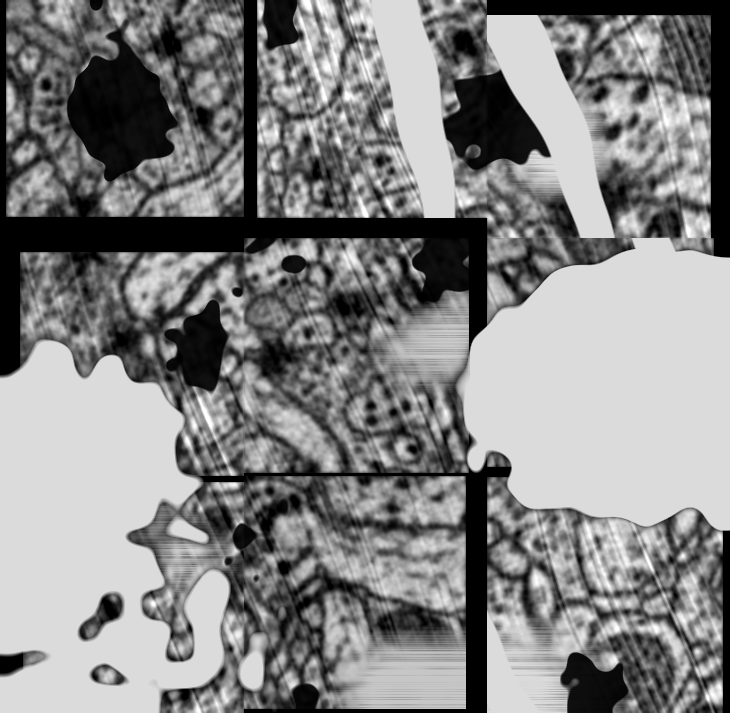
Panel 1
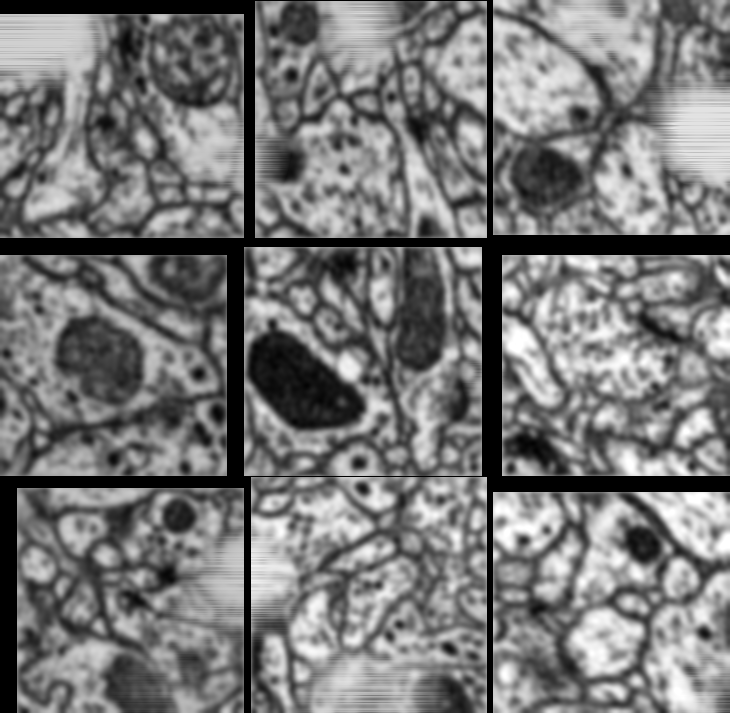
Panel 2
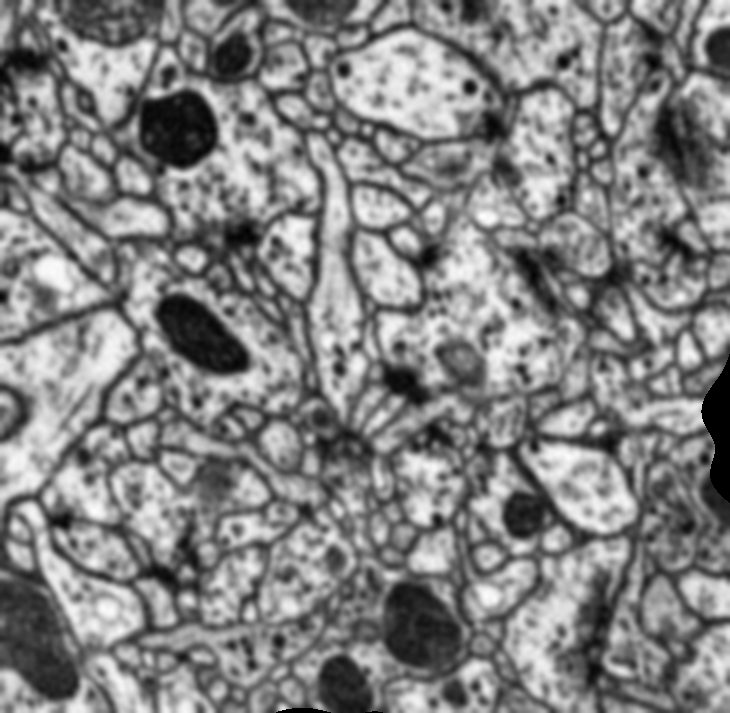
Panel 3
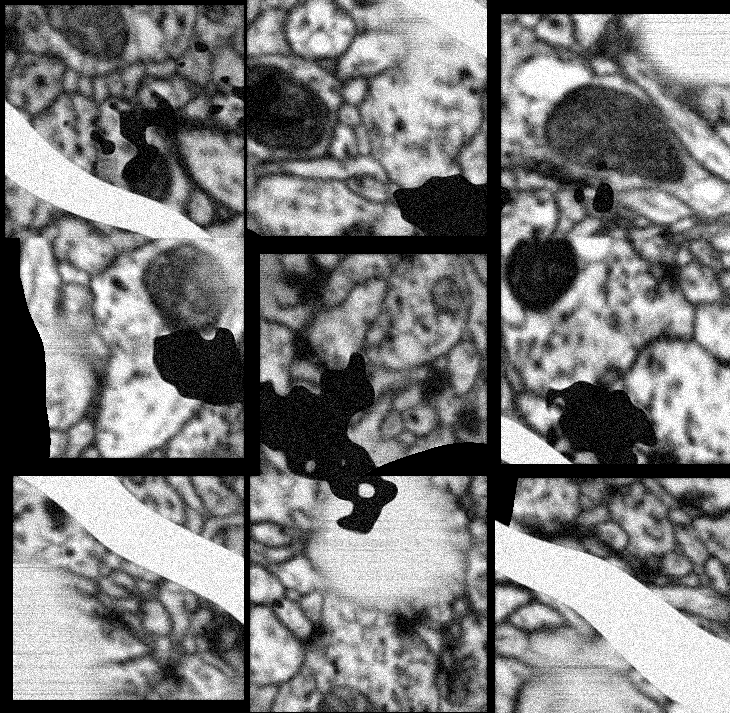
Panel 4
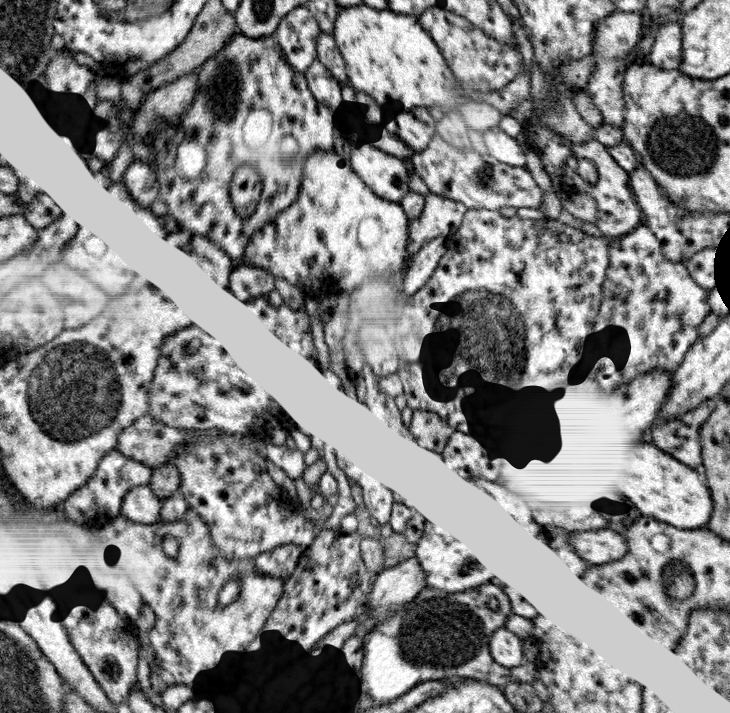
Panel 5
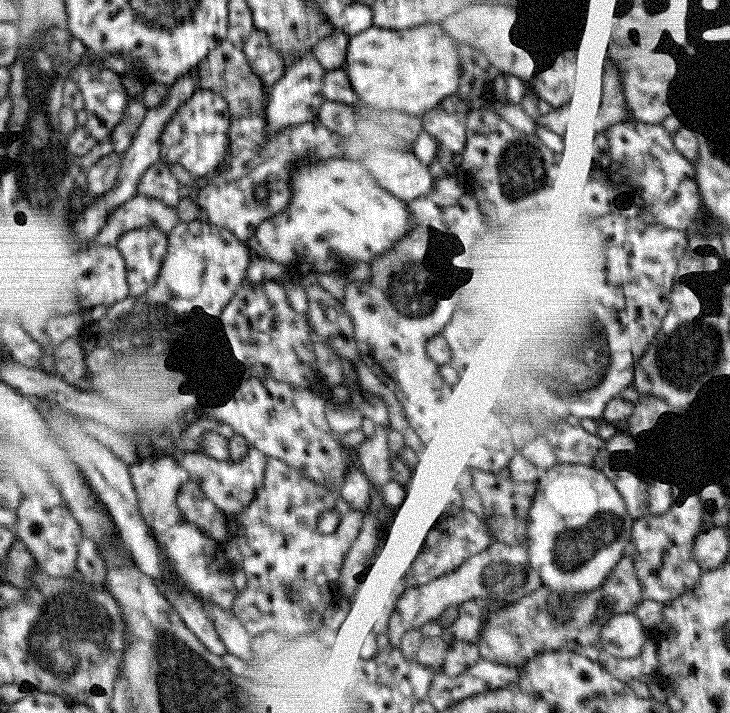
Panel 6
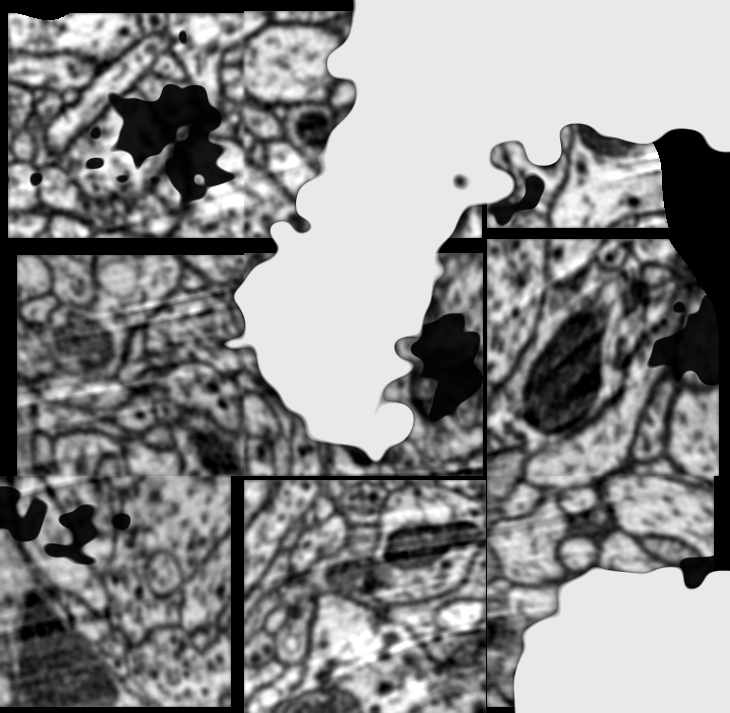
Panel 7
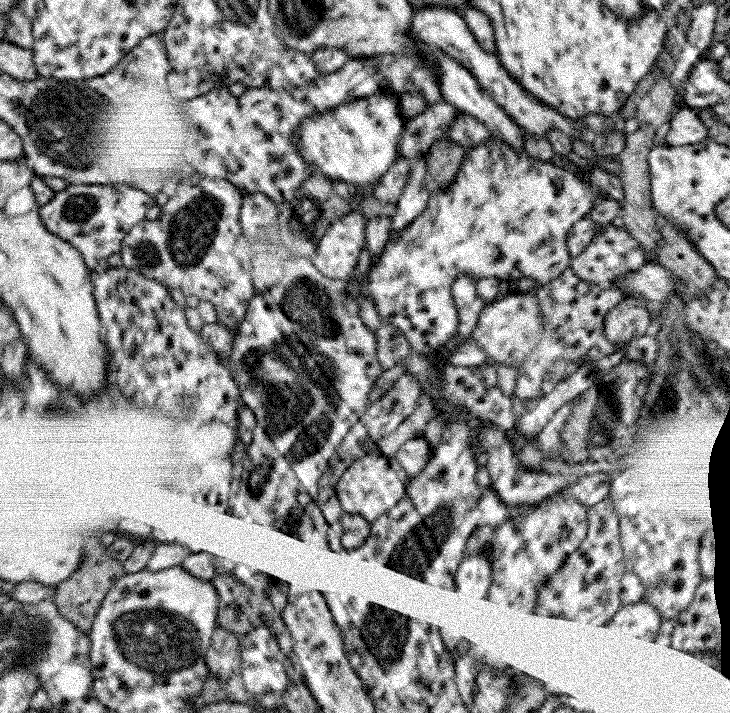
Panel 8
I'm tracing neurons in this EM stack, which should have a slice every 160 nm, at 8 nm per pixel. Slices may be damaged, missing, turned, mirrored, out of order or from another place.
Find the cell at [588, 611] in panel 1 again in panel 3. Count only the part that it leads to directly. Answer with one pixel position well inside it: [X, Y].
[131, 177]

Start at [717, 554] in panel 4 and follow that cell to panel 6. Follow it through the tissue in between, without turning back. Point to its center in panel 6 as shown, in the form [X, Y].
[226, 200]

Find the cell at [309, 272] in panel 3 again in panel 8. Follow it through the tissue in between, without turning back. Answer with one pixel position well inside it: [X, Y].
[509, 216]

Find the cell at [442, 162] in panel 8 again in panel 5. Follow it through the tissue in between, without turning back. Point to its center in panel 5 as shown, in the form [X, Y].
[212, 29]

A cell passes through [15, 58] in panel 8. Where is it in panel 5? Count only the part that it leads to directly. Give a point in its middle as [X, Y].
[617, 34]

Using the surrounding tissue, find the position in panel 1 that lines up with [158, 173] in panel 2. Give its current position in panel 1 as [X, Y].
[664, 579]

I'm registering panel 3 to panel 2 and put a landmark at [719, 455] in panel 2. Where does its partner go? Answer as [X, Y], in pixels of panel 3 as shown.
[604, 439]

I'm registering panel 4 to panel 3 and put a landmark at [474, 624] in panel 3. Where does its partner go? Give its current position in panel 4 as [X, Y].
[325, 102]

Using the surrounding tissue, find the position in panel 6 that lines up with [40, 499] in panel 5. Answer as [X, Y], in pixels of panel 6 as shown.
[127, 458]

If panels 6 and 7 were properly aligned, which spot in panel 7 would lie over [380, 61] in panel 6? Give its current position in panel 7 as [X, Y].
[285, 52]

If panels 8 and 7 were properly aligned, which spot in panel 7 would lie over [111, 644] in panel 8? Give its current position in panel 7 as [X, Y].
[459, 548]

